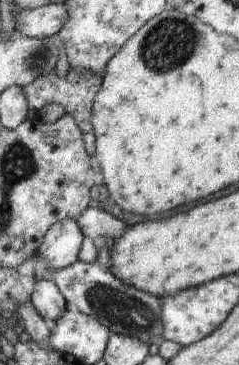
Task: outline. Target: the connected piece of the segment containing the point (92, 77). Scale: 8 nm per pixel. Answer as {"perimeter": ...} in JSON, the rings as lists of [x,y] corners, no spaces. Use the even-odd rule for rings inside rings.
{"perimeter":[[[71,65],[67,74],[63,77],[59,77],[55,71],[56,67],[51,73],[40,75],[33,83],[26,85],[22,89],[28,103],[28,109],[39,111],[45,105],[49,105],[49,103],[59,103],[63,107],[64,113],[71,115],[75,125],[80,128],[89,157],[91,155],[95,156],[96,139],[92,126],[92,120],[95,115],[92,107],[94,105],[94,97],[101,87],[103,75],[97,75],[93,72],[82,72],[77,68],[71,67]]]}

